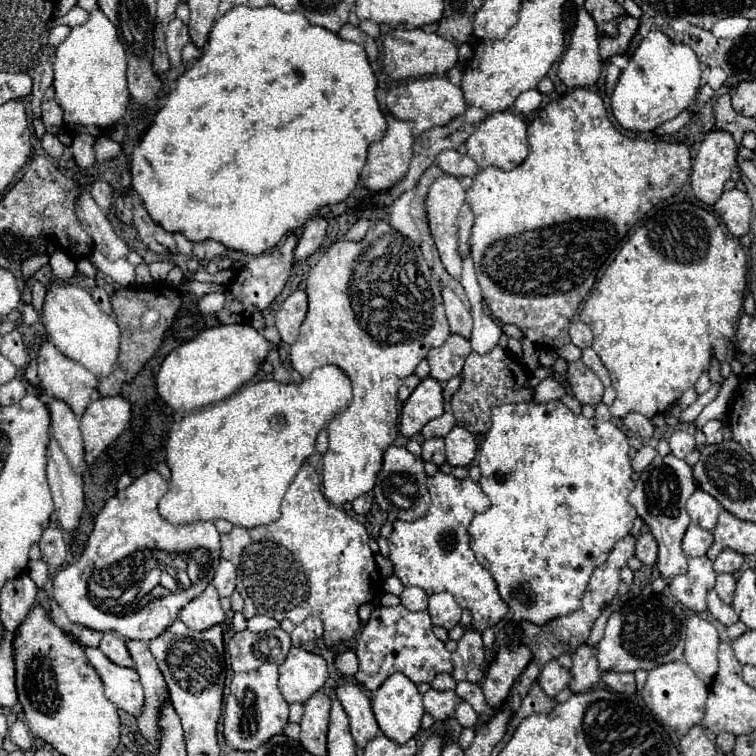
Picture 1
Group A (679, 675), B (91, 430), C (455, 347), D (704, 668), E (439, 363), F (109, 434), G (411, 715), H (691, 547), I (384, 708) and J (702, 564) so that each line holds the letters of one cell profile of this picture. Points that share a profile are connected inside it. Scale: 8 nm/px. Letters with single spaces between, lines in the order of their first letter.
A
B F
C E
D
G I
H
J

